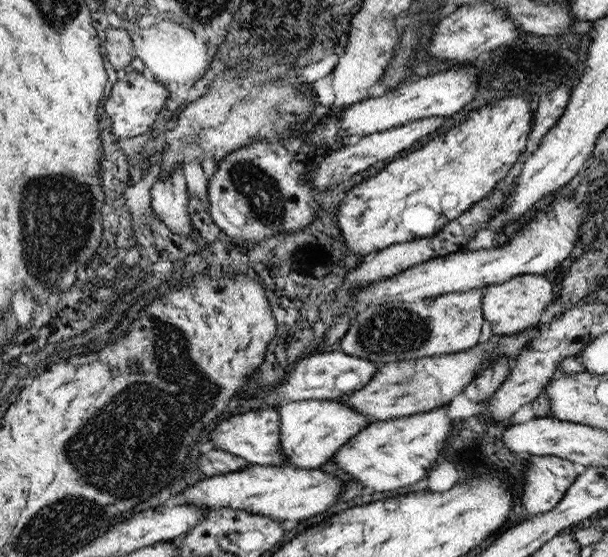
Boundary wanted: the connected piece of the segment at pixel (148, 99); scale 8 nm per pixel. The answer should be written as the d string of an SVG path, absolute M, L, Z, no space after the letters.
M130 70L122 80L117 80L105 103L105 117L111 121L111 133L119 139L129 139L137 135L145 135L156 118L162 117L164 105L169 99L169 91L157 79L146 77L145 71Z

